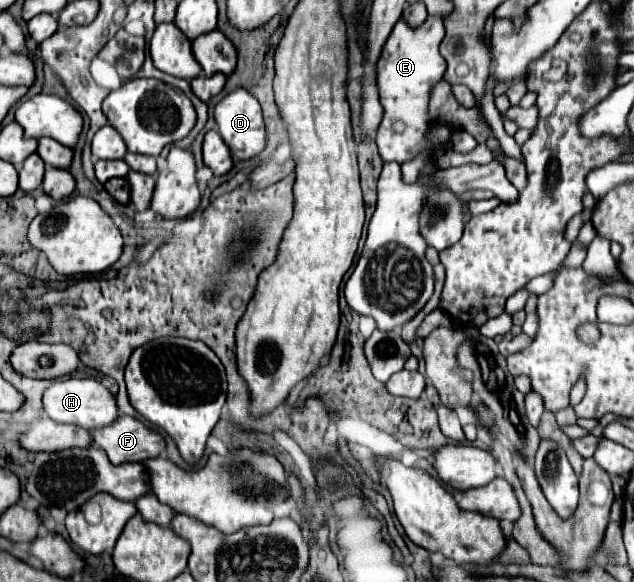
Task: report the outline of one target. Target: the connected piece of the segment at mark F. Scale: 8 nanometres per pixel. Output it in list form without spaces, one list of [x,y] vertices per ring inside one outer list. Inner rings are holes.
[[[120,416],[114,424],[100,428],[96,432],[92,432],[92,442],[96,446],[100,446],[102,450],[106,450],[108,458],[112,464],[124,464],[124,462],[146,462],[150,458],[160,456],[166,450],[166,440],[160,432],[150,430],[146,424],[142,424],[136,418],[130,416]]]

